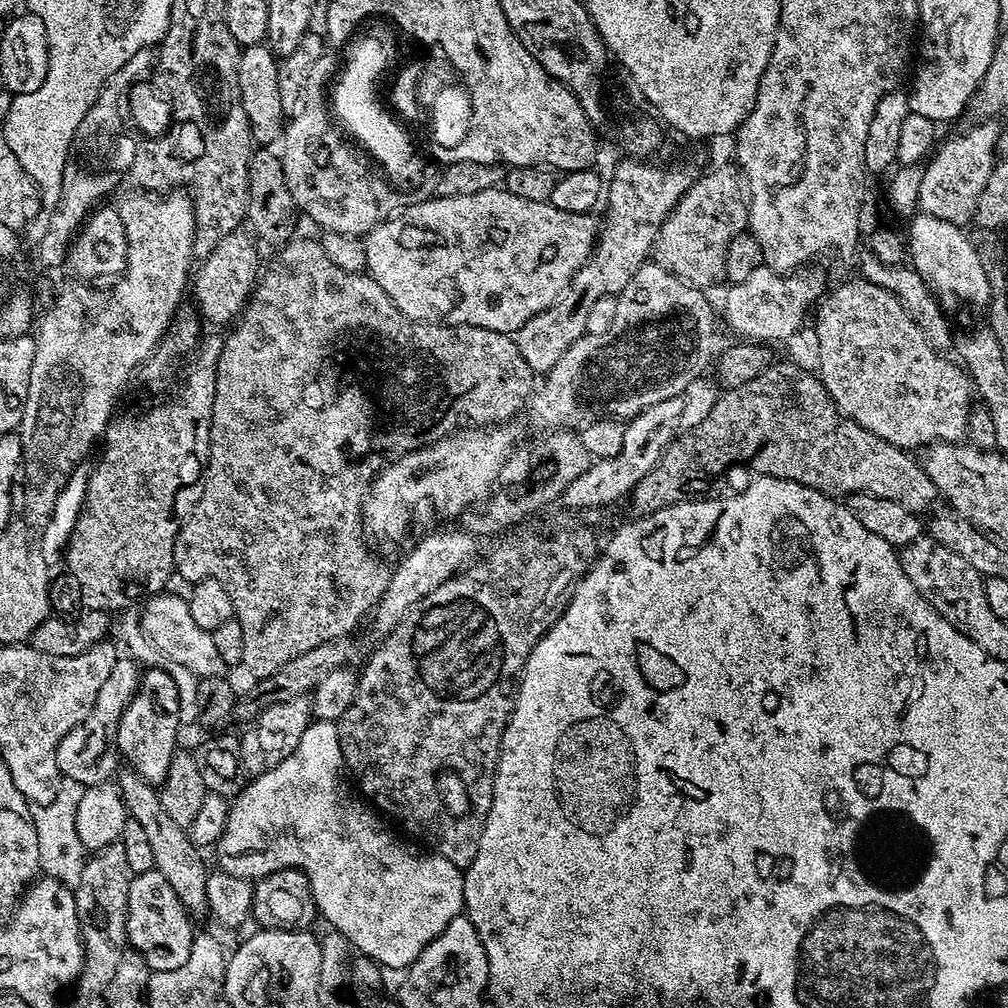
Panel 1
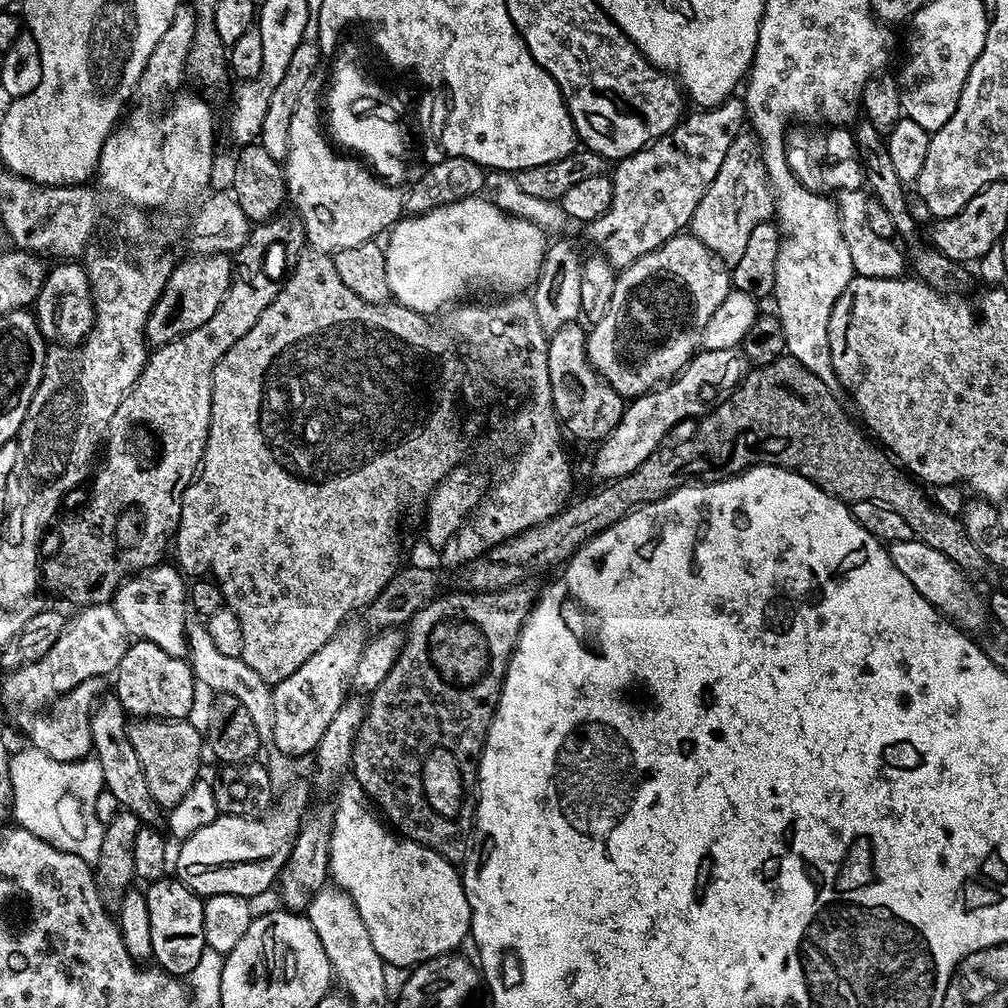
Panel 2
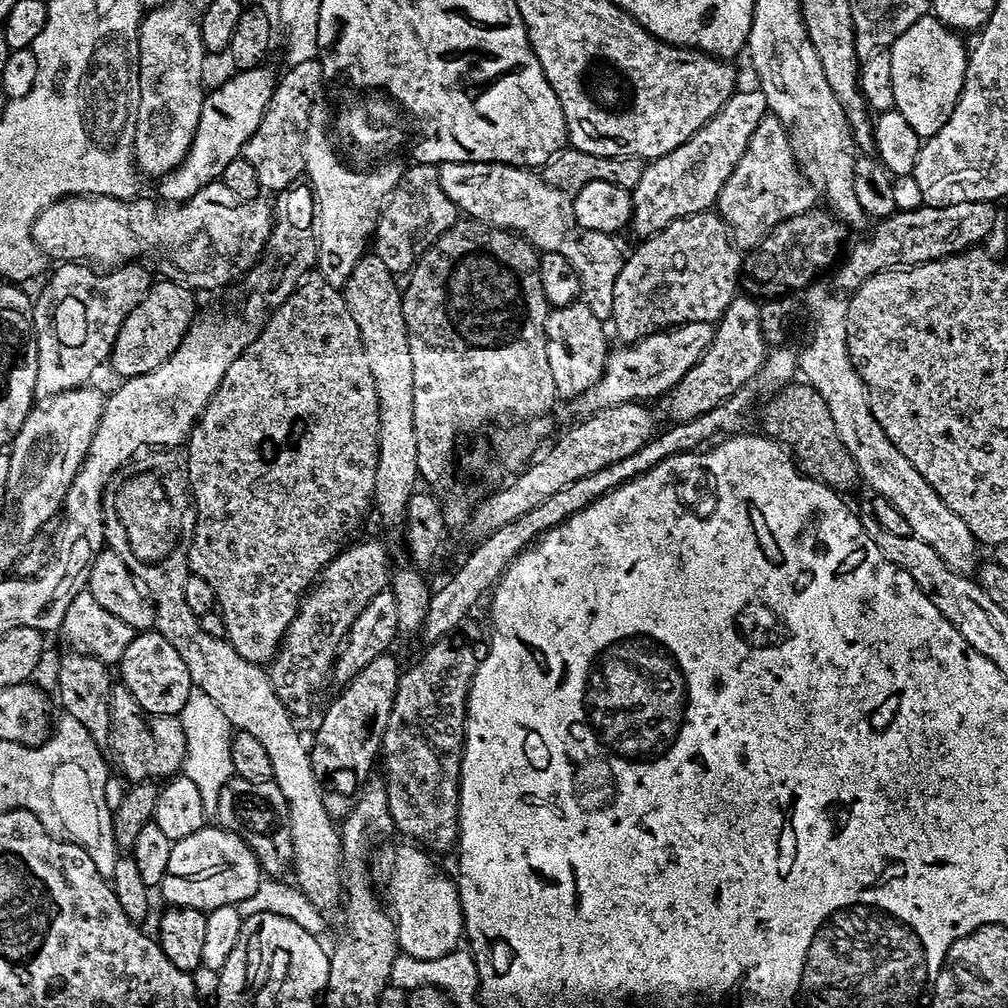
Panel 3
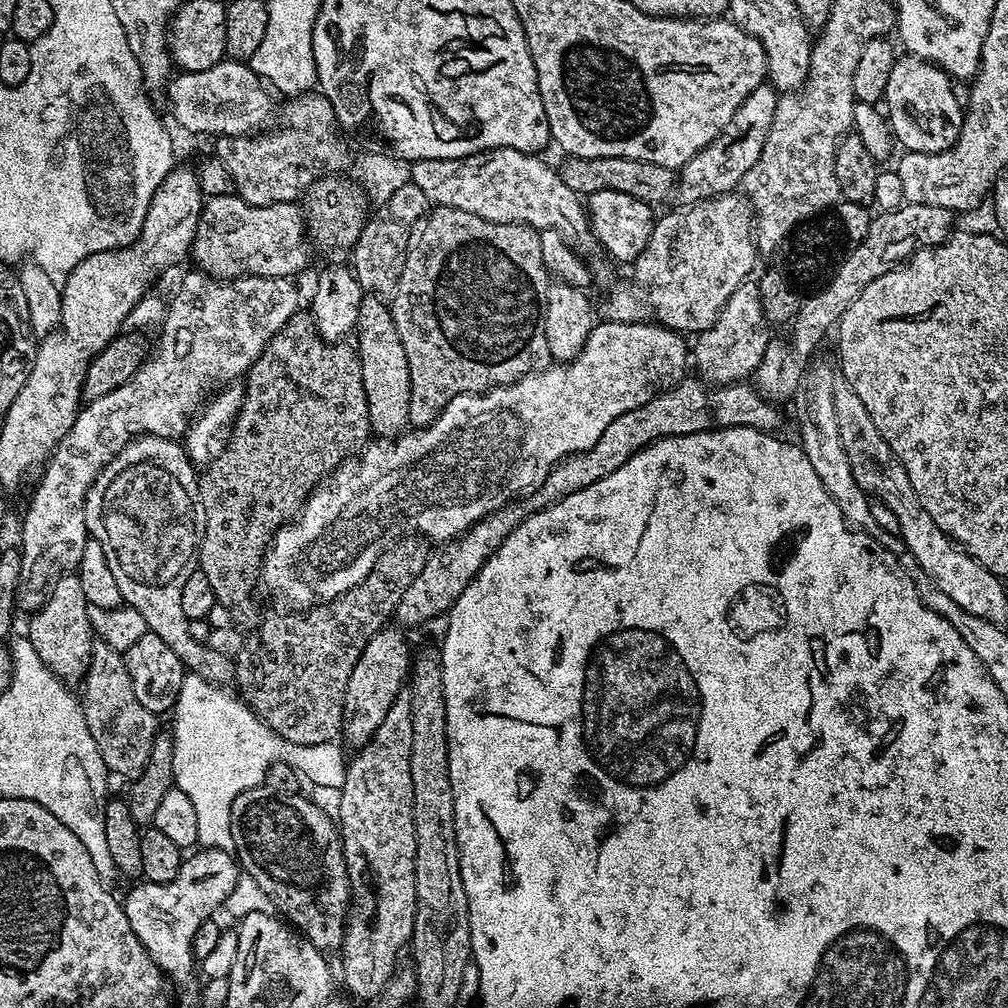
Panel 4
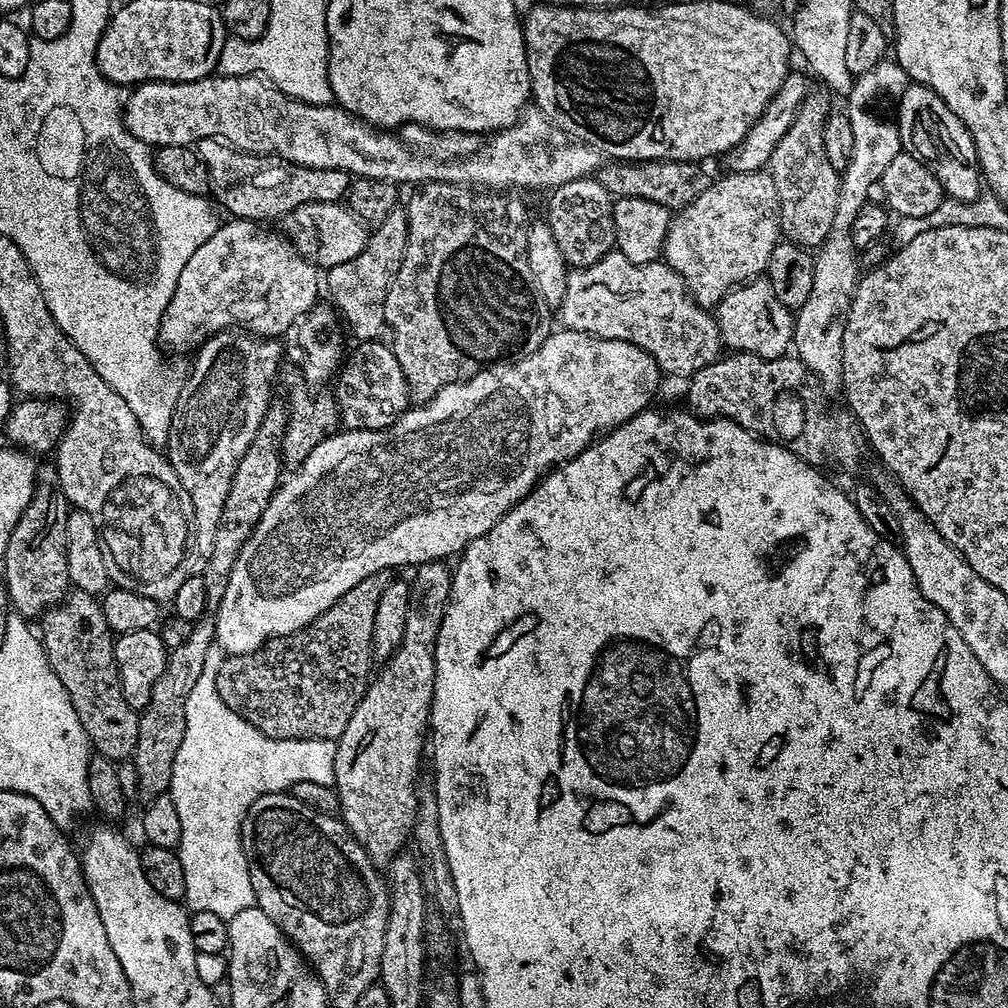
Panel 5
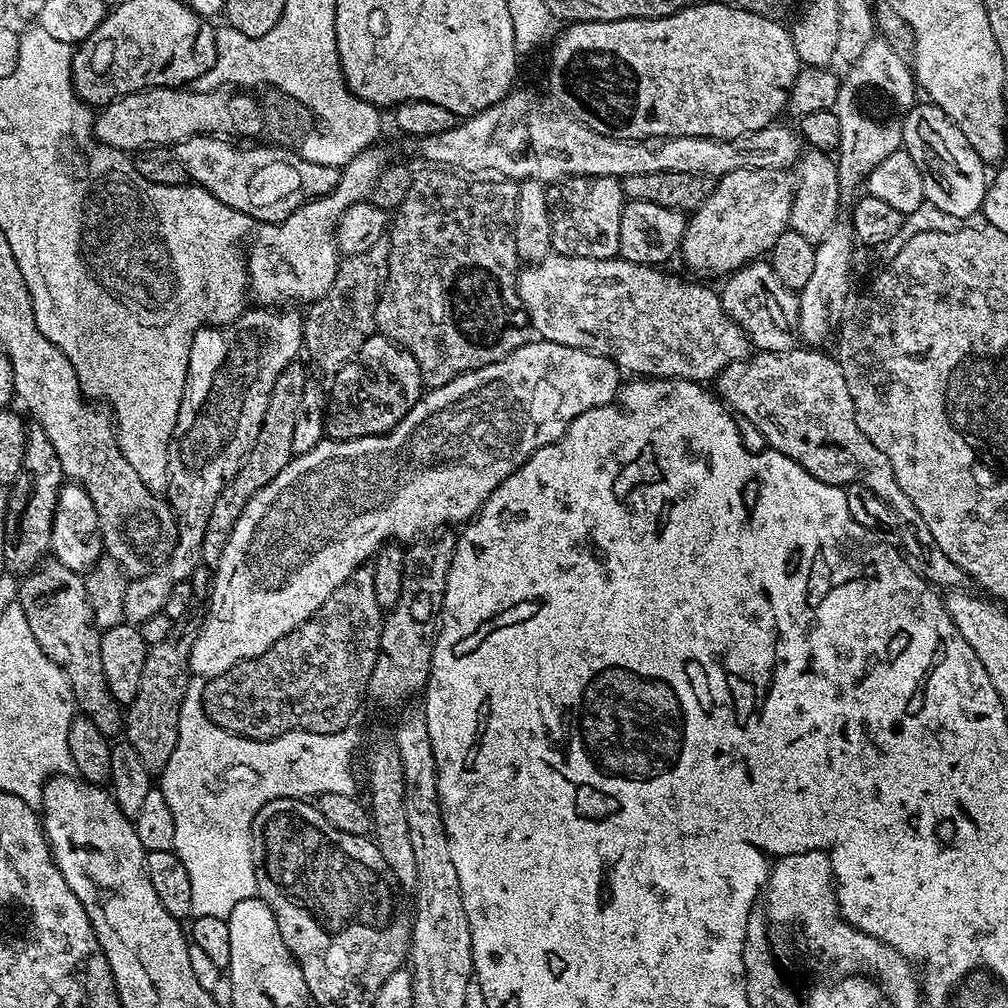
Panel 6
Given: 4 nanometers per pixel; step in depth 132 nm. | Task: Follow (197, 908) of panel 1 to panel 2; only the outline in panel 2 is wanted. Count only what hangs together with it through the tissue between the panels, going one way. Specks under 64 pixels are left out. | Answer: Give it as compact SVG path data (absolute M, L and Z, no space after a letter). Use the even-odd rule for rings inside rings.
M115 694L101 695L92 709L90 718L92 752L98 766L102 766L105 789L110 794L114 794L119 807L134 813L141 825L156 826L161 823L162 809L150 794L150 786L146 786L146 774L142 774L142 762L138 762L138 754L134 754L134 746L130 746L129 723L130 717L124 711L122 702L117 696Z

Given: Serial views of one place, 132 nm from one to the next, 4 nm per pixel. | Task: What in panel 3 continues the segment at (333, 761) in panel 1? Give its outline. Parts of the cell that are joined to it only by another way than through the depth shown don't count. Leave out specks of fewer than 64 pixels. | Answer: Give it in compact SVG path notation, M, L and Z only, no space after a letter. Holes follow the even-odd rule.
M205 826L173 843L168 873L162 878L158 892L164 895L165 905L178 908L211 910L227 904L238 906L262 887L260 876L260 863L242 838L219 826ZM404 842L401 848L388 848L380 856L380 880L384 883L382 896L390 905L390 915L396 921L399 951L410 958L423 960L442 958L457 951L459 944L456 943L466 932L457 881L443 876L432 865L431 858L427 851L408 842Z

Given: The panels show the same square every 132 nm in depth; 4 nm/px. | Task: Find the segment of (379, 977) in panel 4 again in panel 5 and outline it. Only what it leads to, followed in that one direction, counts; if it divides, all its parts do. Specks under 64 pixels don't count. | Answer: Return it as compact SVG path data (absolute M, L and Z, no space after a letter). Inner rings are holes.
M427 560L425 564L415 565L413 572L416 573L410 576L410 610L406 614L406 634L402 634L402 642L394 655L383 661L381 668L384 669L375 673L350 722L346 722L346 730L335 741L334 789L339 800L339 815L348 831L377 866L388 865L398 853L405 851L412 838L412 827L416 821L416 771L420 768L420 755L426 752L426 733L432 715L438 630L442 630L442 618L452 589L453 569L445 561Z

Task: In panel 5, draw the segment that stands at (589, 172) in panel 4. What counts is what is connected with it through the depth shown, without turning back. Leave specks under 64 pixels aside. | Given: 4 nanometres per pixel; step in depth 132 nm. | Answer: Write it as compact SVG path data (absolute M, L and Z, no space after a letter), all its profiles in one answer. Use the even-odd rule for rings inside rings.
M639 160L637 162L604 162L596 169L594 179L613 198L646 198L646 202L658 202L670 210L690 206L710 183L705 165L690 160Z

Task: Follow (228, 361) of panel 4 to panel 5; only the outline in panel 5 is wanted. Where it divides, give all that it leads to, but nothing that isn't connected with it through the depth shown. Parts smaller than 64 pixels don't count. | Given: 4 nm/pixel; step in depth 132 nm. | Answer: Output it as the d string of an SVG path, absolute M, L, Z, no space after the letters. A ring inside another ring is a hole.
M243 218L229 221L229 224L221 223L216 233L206 238L206 242L202 242L194 254L190 254L190 262L182 266L178 286L174 286L174 294L162 314L161 345L168 347L169 344L176 352L191 353L215 332L232 330L237 326L247 326L258 336L280 338L292 323L293 327L303 320L305 314L318 303L319 296L316 295L322 292L322 276L309 257L302 256L279 231L271 232L268 229L271 227L263 223Z

